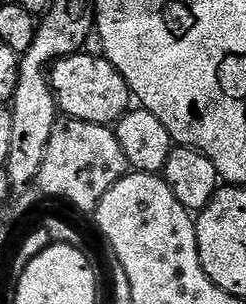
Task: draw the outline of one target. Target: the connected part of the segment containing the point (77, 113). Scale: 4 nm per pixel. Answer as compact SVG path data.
M80 52L57 61L49 70L49 85L57 100L58 110L75 121L112 126L131 108L128 83L104 56L92 57L91 54Z

